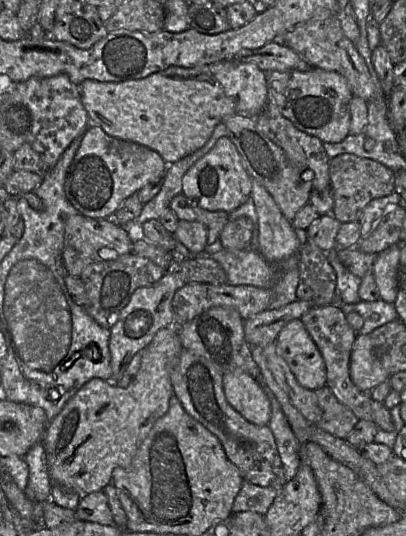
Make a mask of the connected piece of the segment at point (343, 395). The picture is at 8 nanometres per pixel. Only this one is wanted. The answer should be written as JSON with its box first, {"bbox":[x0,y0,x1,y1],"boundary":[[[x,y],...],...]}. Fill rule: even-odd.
{"bbox":[301,303,373,421],"boundary":[[[334,303],[323,307],[313,306],[301,317],[301,321],[324,359],[329,388],[360,420],[373,421],[371,406],[373,399],[368,392],[360,390],[351,379],[350,358],[357,333],[348,323],[346,316],[340,309],[339,303]]]}

